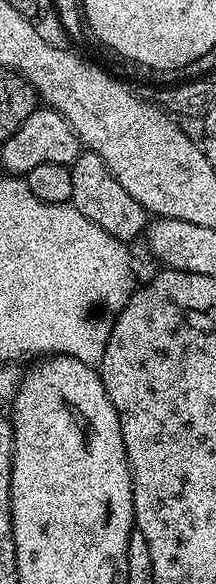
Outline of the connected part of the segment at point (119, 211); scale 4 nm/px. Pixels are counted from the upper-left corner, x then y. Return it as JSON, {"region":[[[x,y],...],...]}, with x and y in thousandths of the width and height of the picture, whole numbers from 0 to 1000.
{"region":[[[384,255],[347,277],[324,284],[333,295],[333,336],[324,346],[366,360],[407,377],[426,377],[426,384],[463,384],[463,390],[481,390],[481,397],[500,397],[519,404],[537,404],[579,416],[662,399],[685,387],[685,368],[676,358],[630,342],[611,342],[611,336],[593,336],[593,329],[537,308],[537,301],[519,301],[519,295],[500,288],[500,281],[481,274],[463,274],[463,267],[444,267],[444,260]]]}

